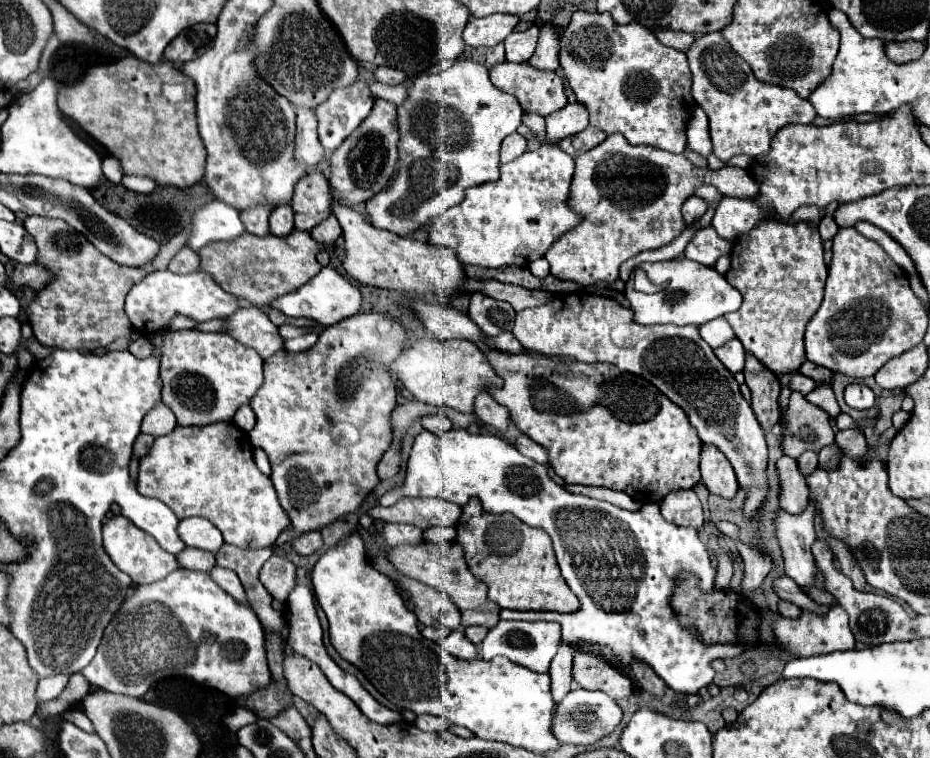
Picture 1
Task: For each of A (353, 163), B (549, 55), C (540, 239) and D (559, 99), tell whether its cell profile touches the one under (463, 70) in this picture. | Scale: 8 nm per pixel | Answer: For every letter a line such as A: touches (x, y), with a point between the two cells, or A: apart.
A: touches (397, 155)
B: apart
C: touches (465, 194)
D: touches (505, 93)

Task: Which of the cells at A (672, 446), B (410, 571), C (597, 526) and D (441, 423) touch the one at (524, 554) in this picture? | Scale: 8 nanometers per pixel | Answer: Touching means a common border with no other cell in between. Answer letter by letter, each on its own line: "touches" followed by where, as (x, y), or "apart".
A: apart
B: touches (476, 577)
C: touches (553, 551)
D: apart

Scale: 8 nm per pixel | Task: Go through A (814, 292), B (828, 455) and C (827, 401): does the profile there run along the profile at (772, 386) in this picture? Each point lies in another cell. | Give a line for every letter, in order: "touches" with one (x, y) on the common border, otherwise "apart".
A: touches (763, 364)
B: apart
C: apart

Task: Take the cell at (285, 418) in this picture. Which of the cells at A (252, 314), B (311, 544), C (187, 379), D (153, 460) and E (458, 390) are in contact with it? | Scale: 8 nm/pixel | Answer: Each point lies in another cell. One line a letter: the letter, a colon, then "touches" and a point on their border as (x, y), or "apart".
A: touches (274, 354)
B: touches (306, 532)
C: touches (261, 384)
D: touches (280, 501)
E: touches (393, 362)

